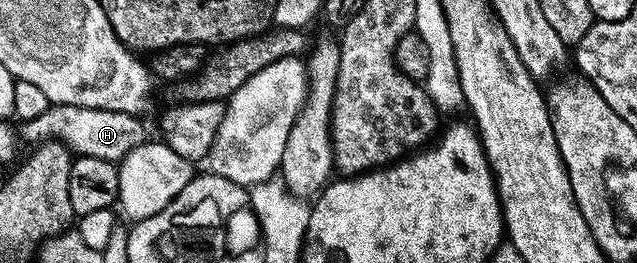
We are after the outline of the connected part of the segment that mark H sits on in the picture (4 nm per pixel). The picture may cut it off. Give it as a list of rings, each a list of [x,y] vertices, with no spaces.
[[[53,104],[40,116],[23,121],[19,125],[18,134],[23,141],[25,139],[31,144],[59,140],[75,155],[100,158],[116,164],[136,146],[147,141],[146,130],[140,121],[138,116],[122,111]]]

